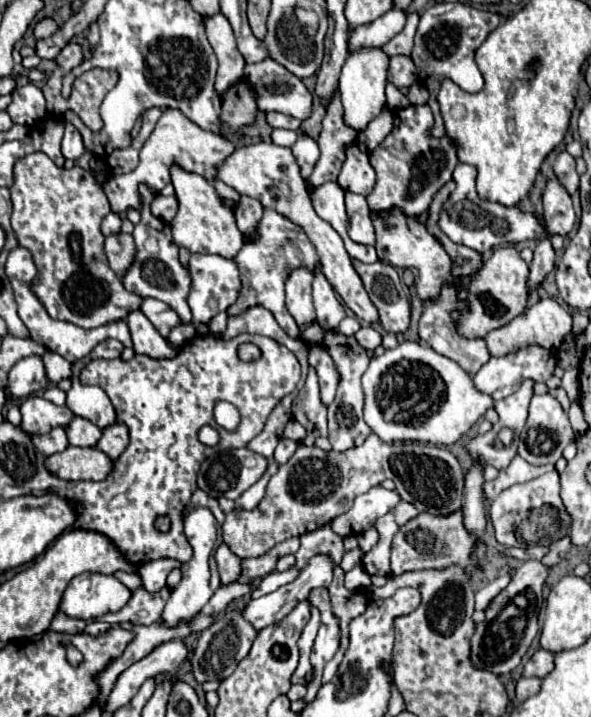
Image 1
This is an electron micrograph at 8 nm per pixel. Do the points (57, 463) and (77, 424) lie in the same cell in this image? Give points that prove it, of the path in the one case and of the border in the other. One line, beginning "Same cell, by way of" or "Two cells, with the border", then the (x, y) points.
Two cells, with the border (69, 445), (84, 448), (95, 448)

